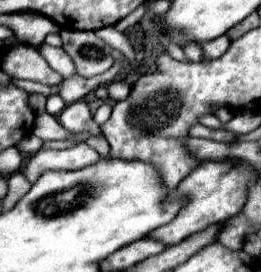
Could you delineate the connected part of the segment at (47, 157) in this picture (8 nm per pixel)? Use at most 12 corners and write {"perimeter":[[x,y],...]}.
{"perimeter":[[85,142],[39,150],[23,172],[33,184],[45,170],[79,170],[101,156]]}

